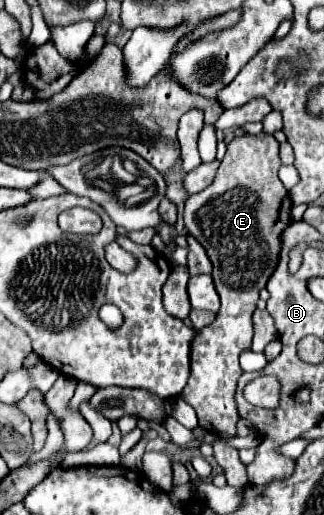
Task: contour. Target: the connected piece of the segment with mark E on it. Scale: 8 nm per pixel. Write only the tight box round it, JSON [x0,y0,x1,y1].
[182,135,292,435]

